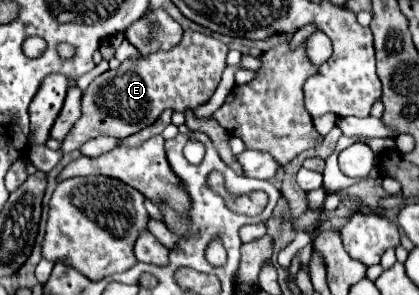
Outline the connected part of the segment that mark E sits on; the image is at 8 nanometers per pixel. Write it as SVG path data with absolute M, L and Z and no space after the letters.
M186 30L182 42L168 52L154 52L138 60L126 60L116 70L108 70L84 90L82 118L62 142L60 154L80 148L96 136L126 138L156 122L164 108L180 110L206 104L226 68L228 46L210 34Z

